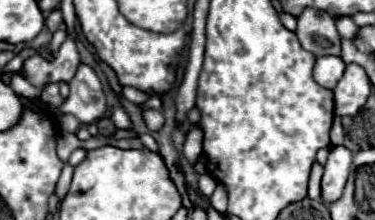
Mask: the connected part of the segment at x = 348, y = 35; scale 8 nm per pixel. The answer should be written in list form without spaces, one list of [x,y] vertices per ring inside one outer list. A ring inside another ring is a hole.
[[[338,17],[336,27],[338,27],[340,37],[344,37],[344,39],[352,39],[358,33],[358,25],[354,25],[354,21],[350,17]]]

